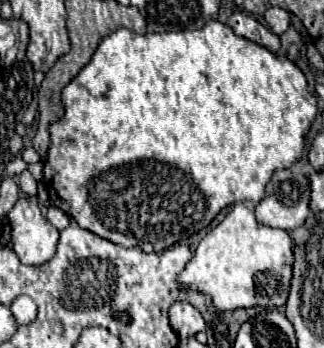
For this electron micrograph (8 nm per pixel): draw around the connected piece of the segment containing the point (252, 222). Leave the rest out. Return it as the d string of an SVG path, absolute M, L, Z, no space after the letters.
M236 203L228 215L202 237L194 257L182 269L176 281L186 291L206 295L218 311L234 311L256 305L280 307L286 303L290 289L292 261L288 231L260 225L244 203Z

